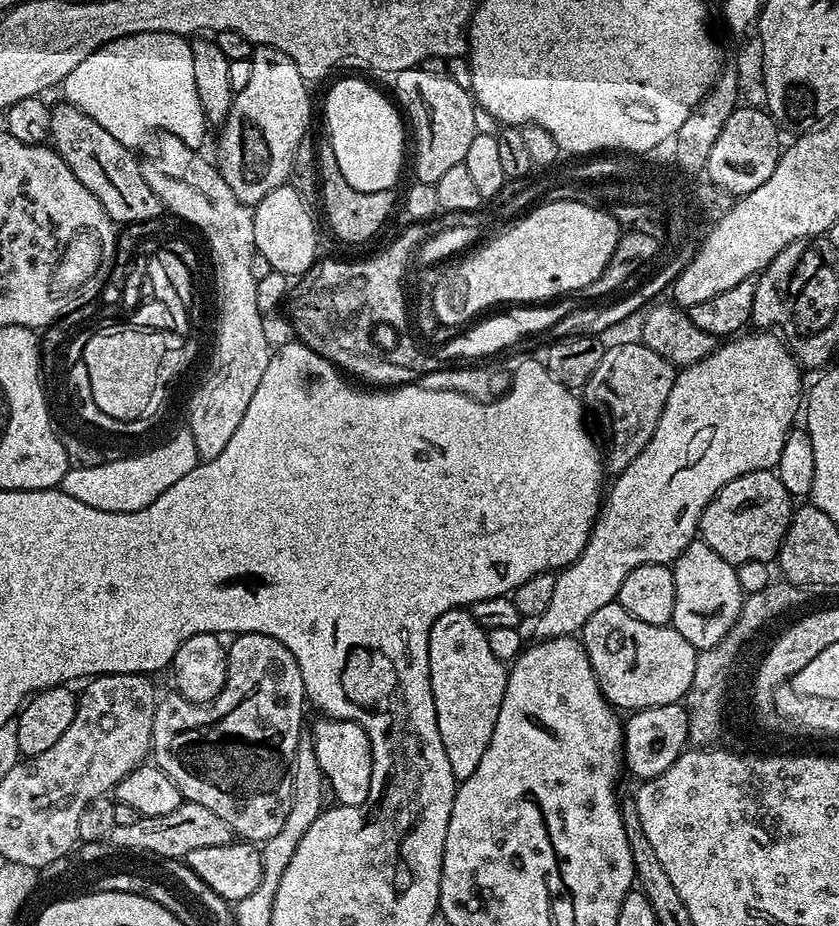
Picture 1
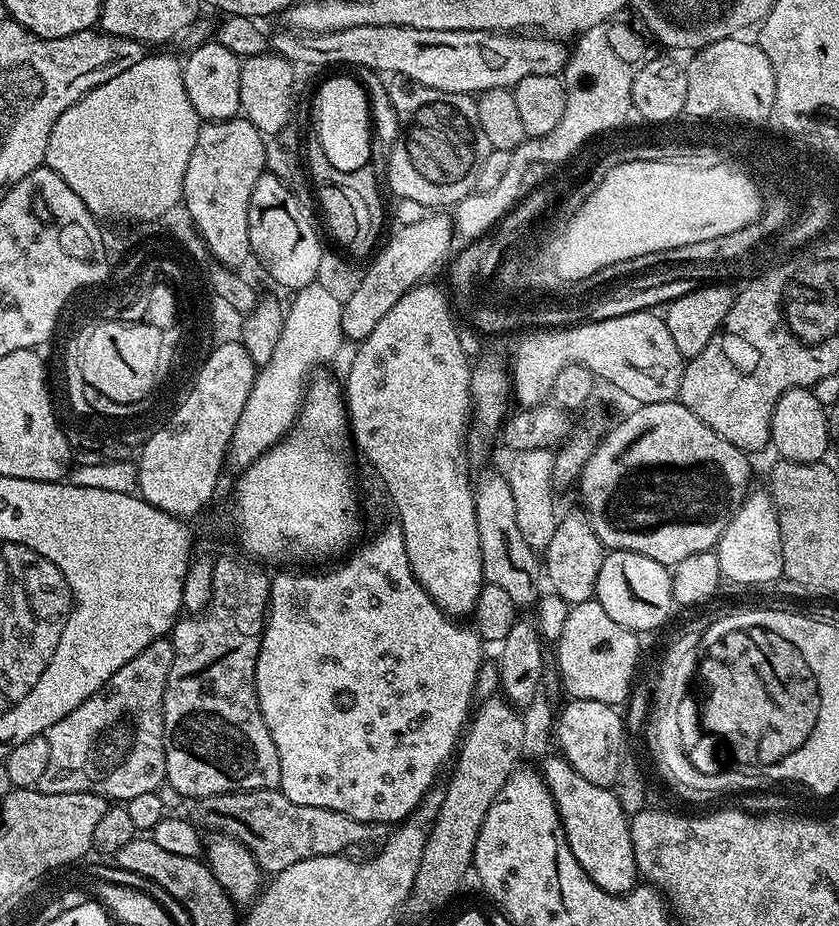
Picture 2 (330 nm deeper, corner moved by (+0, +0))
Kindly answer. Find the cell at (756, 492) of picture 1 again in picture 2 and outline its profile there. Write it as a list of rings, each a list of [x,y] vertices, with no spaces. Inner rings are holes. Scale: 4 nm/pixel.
[[[679,399],[658,402],[657,404],[641,404],[633,409],[633,412],[621,424],[614,425],[613,423],[607,429],[604,433],[604,439],[594,451],[589,452],[588,460],[579,473],[578,489],[580,488],[580,496],[584,499],[585,509],[583,508],[583,511],[587,515],[594,534],[598,534],[605,549],[618,552],[637,552],[646,558],[654,558],[654,562],[665,566],[674,566],[678,562],[682,562],[682,558],[690,558],[690,554],[713,551],[720,543],[720,535],[726,530],[730,518],[736,513],[741,502],[748,497],[748,493],[753,487],[752,464],[748,461],[751,460],[749,453],[730,442],[726,442],[726,438],[722,438],[717,432],[710,430],[710,426],[706,426],[702,422],[702,418],[694,418],[694,414],[690,414],[690,410],[686,410],[686,406],[680,403]]]

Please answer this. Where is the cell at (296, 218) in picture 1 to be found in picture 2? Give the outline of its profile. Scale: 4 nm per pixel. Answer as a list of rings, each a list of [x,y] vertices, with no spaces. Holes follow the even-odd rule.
[[[265,174],[254,182],[254,190],[250,194],[250,246],[252,247],[255,259],[260,259],[262,267],[268,271],[268,276],[276,284],[281,284],[284,288],[295,290],[305,288],[307,284],[317,283],[319,274],[319,263],[322,262],[325,249],[320,248],[320,236],[316,233],[314,225],[308,221],[308,216],[304,213],[305,205],[285,186],[278,177]]]

